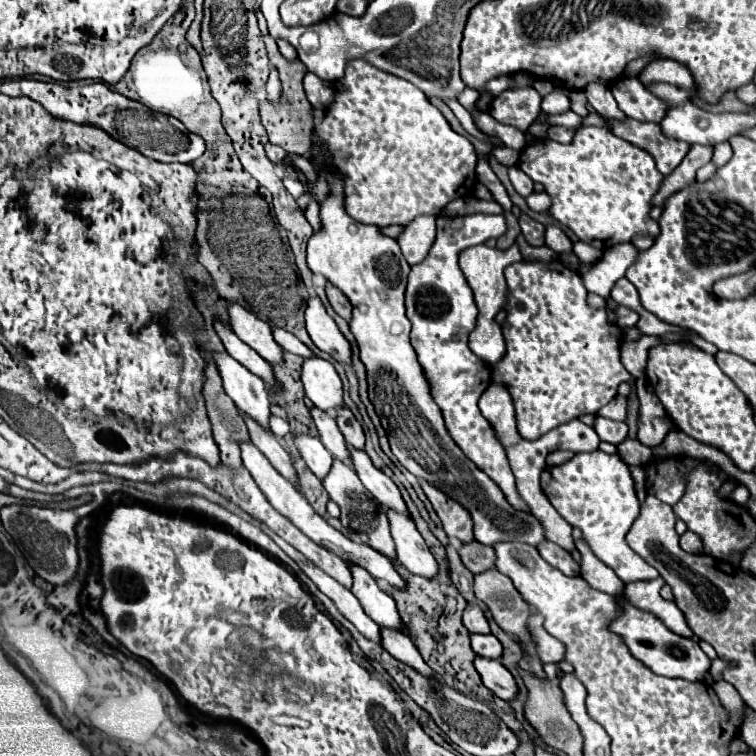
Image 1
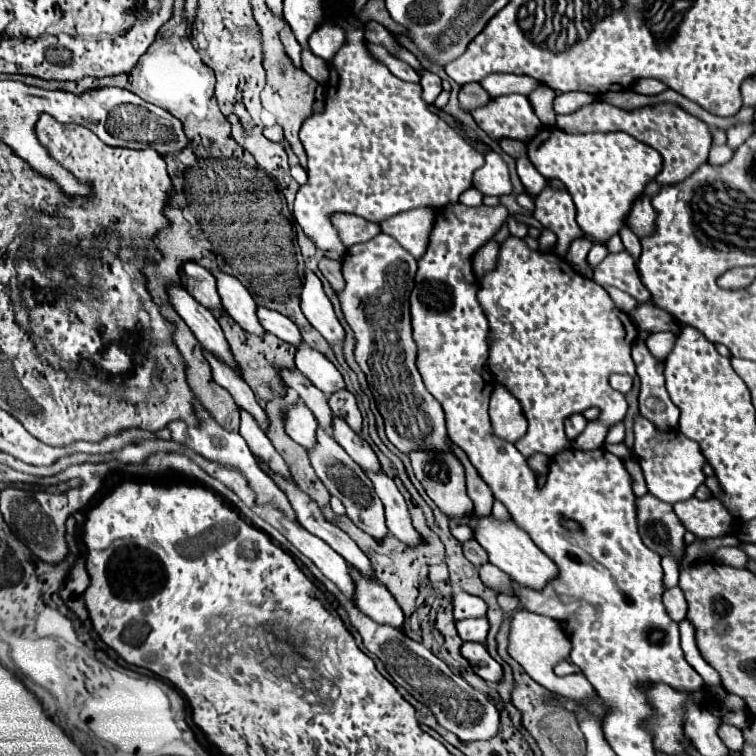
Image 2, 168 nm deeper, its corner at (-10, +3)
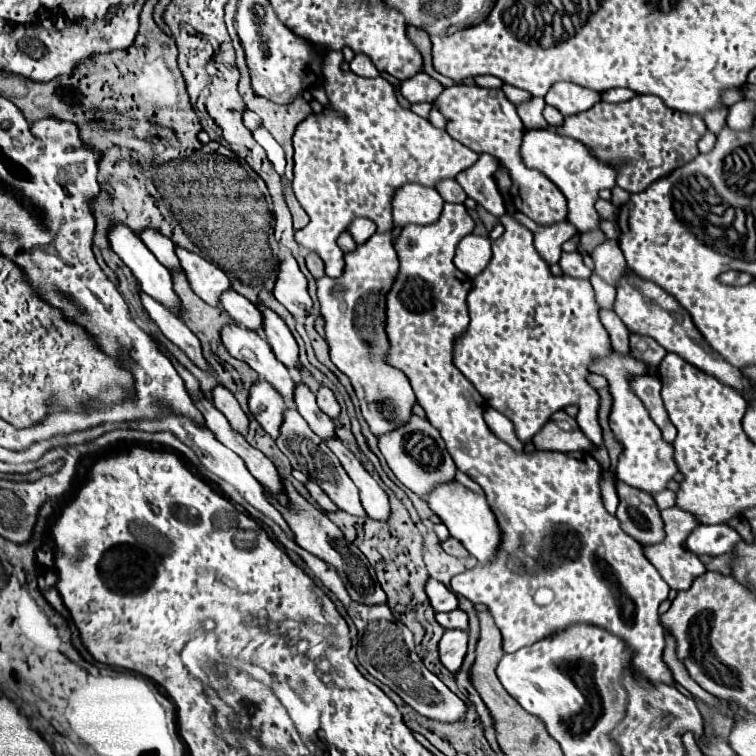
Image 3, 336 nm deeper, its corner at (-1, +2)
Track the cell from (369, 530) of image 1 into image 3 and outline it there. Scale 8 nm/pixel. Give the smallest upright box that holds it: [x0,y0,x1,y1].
[276,408,366,518]

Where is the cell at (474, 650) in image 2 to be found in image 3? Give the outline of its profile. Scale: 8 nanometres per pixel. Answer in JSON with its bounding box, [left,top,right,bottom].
[438,630,468,674]

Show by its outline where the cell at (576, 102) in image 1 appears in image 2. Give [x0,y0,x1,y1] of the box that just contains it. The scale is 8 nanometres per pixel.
[556,101,713,185]

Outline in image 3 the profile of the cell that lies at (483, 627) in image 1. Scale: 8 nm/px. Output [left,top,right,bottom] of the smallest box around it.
[426,578,458,612]

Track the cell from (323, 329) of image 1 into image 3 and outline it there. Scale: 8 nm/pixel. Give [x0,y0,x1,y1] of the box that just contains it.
[274,256,314,320]

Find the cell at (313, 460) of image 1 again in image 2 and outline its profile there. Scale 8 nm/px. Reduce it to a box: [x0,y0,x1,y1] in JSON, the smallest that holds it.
[283,403,317,449]

